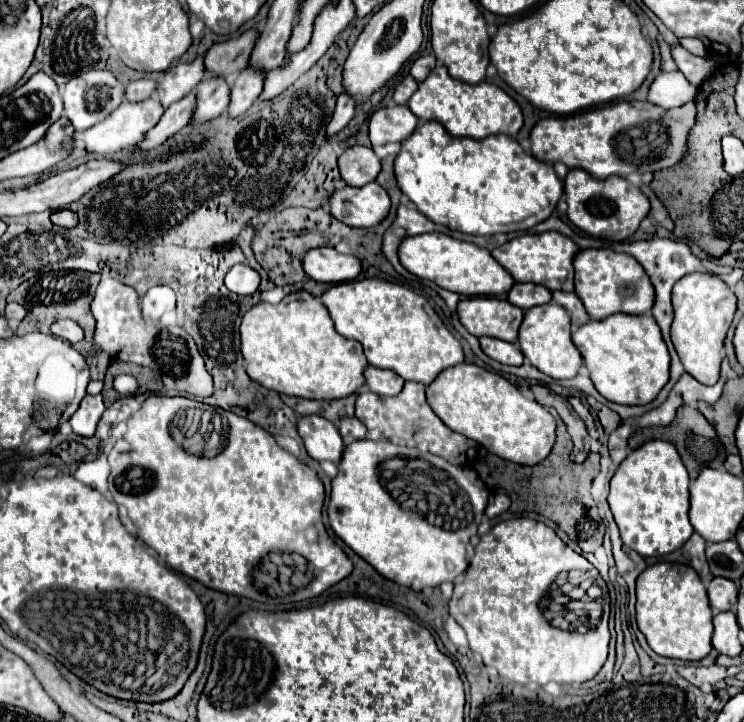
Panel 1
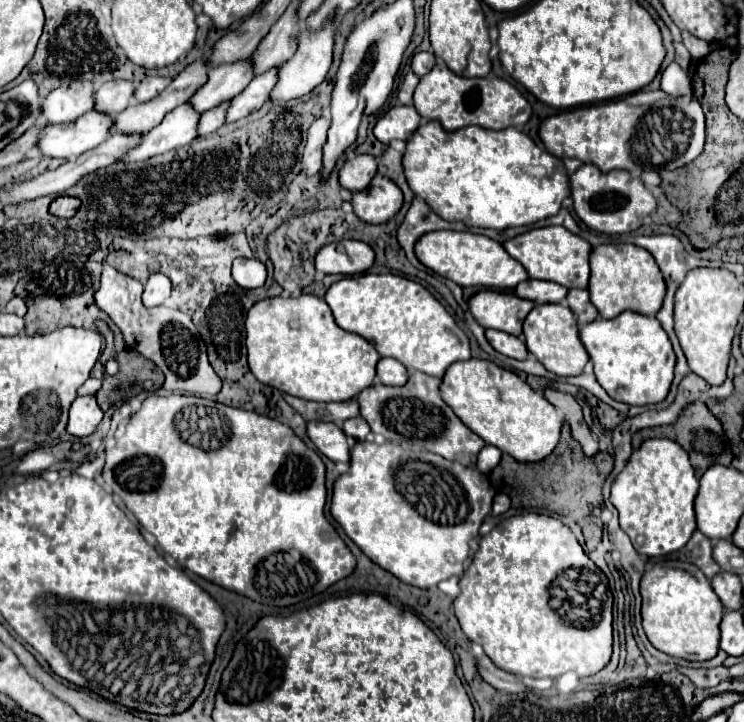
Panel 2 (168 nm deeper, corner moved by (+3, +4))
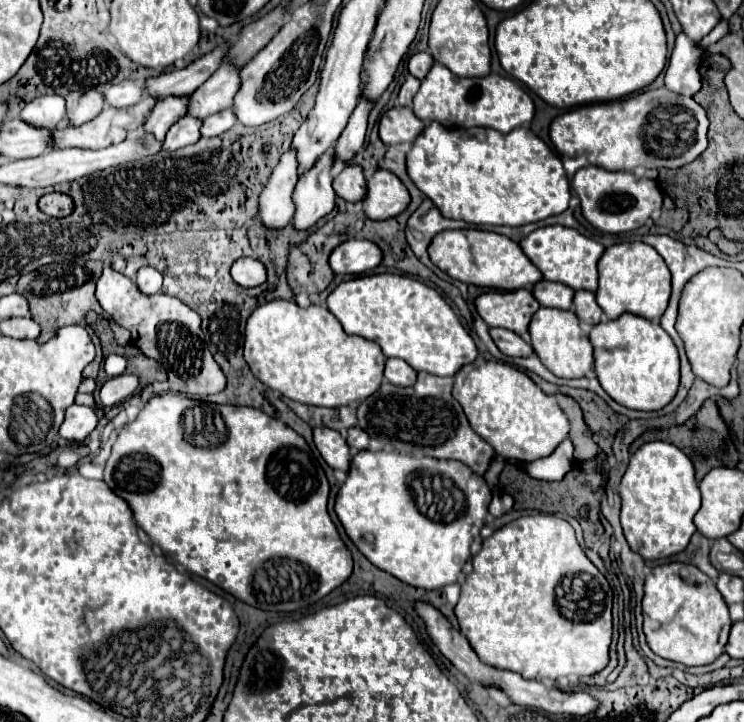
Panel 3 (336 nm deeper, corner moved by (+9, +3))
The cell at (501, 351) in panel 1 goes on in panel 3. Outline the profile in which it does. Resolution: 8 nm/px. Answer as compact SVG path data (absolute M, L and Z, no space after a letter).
M494 327L494 329L490 329L490 335L492 335L494 343L498 345L498 349L504 355L510 355L510 357L530 357L534 353L532 345L526 343L514 331L508 331L508 329L502 329L502 327Z

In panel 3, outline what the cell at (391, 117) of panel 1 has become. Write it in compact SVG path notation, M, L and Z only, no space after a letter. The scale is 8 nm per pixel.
M410 107L388 109L380 119L380 139L386 145L414 141L424 129L424 121Z

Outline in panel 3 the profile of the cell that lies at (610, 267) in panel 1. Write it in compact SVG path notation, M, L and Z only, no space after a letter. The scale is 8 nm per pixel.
M642 241L612 245L604 251L598 263L598 271L600 283L596 301L608 319L618 319L622 313L634 313L644 319L658 319L666 311L670 301L670 271L654 247Z

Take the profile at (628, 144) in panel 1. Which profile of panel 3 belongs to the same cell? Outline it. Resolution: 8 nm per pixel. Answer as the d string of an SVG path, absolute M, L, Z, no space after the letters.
M662 87L612 103L572 109L552 121L550 139L558 153L568 157L584 155L590 165L608 171L632 171L638 165L646 169L676 169L694 161L708 147L706 131L706 111L692 97L676 95Z

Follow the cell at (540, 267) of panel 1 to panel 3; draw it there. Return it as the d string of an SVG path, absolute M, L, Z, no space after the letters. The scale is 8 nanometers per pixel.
M550 225L532 231L524 241L520 241L520 245L524 253L530 257L530 261L544 273L544 279L564 283L574 291L598 289L598 259L604 253L604 245L600 245L598 241L588 239L570 227Z

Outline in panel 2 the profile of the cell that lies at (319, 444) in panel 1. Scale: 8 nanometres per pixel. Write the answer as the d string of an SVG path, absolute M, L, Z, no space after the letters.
M312 420L308 422L308 438L332 462L350 460L350 448L346 442L346 434L336 424L324 422L324 420Z

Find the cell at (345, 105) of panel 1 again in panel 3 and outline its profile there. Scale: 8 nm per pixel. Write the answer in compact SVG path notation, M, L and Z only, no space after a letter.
M286 151L280 157L280 163L274 167L274 173L266 181L264 191L260 193L258 217L266 229L276 231L292 221L294 215L292 191L296 183L298 183L296 153Z

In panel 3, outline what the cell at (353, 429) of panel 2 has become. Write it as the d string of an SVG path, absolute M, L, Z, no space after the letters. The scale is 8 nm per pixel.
M352 427L352 429L348 431L348 445L354 447L356 451L368 449L368 441L370 441L370 437L368 437L366 431L362 431L360 427Z

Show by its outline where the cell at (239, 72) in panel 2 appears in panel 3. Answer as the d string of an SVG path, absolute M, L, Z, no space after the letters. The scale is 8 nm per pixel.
M166 97L158 101L154 109L150 109L150 115L146 117L142 129L154 135L154 139L164 141L168 127L176 123L182 115L186 115L186 105L188 105L188 97Z

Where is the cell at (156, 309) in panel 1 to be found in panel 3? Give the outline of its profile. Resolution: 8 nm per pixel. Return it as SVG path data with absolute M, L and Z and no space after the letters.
M140 267L136 275L138 275L136 283L138 283L138 289L142 293L146 293L146 295L160 293L160 289L162 289L162 275L160 275L158 269L154 269L154 267Z

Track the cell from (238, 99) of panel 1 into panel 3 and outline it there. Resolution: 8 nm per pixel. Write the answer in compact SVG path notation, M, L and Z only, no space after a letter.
M182 117L178 123L174 123L168 133L166 133L166 141L164 141L164 151L176 151L188 145L194 145L200 139L200 127L202 121L194 119L194 117Z

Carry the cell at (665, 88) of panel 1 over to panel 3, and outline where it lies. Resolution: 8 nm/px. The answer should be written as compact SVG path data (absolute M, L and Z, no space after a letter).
M722 21L714 27L702 41L694 41L680 33L676 37L676 47L672 51L668 69L666 69L666 87L680 95L694 95L702 87L702 75L698 73L698 65L704 57L704 51L722 39L728 33L728 23Z

